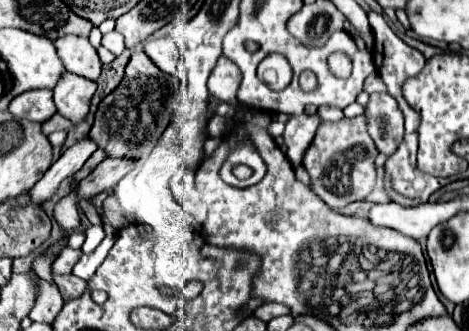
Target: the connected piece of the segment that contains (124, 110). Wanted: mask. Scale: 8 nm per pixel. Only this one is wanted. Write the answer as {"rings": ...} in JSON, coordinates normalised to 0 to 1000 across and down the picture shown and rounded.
{"rings":[[[290,151],[269,199],[269,224],[252,266],[235,278],[209,320],[200,381],[192,393],[192,417],[209,429],[209,441],[230,471],[260,471],[307,483],[324,447],[333,441],[341,405],[367,363],[371,296],[384,266],[380,236],[350,224],[307,151]]]}

